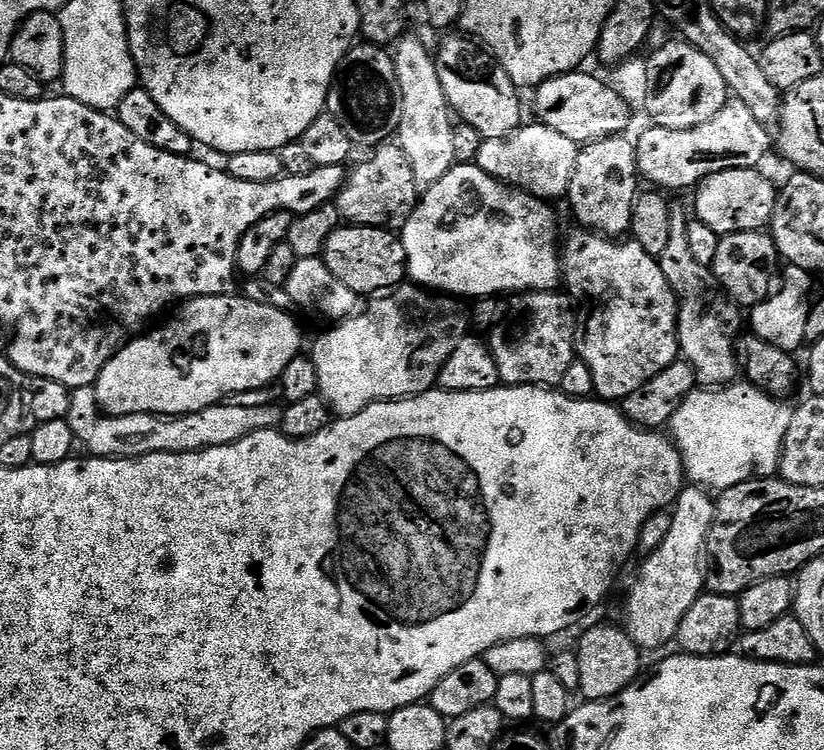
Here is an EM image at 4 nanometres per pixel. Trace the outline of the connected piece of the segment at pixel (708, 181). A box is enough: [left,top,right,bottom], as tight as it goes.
[694,168,778,237]

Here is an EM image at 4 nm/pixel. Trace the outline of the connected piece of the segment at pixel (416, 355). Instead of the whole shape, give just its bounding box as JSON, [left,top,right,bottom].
[310,286,470,418]

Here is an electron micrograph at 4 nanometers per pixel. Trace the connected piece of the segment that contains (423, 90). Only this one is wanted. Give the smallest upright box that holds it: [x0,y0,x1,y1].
[394,38,457,189]

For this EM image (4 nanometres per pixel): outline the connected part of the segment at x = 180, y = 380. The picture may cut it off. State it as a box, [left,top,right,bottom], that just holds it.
[94,294,301,418]

